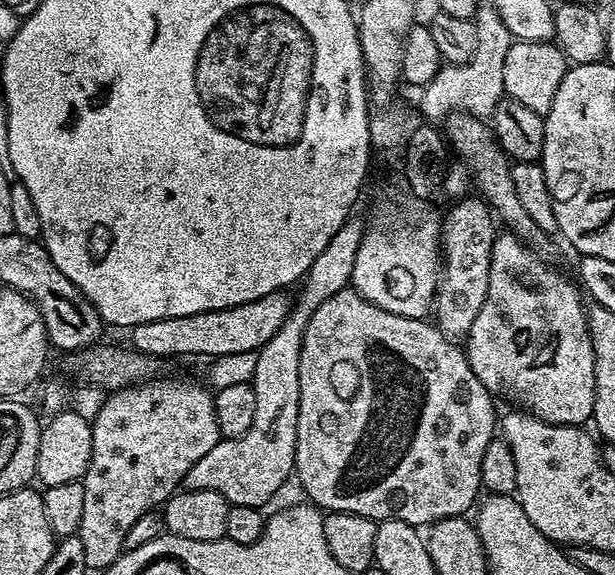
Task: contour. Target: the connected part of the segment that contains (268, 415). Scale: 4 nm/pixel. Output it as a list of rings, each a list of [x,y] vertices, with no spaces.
[[[356,219],[343,223],[335,235],[331,235],[331,243],[319,251],[319,259],[311,263],[303,280],[295,293],[295,300],[289,310],[289,318],[267,339],[262,349],[257,350],[258,363],[251,382],[255,391],[257,406],[255,407],[255,423],[251,423],[251,431],[241,437],[231,437],[218,441],[199,463],[187,471],[183,482],[186,489],[206,489],[219,491],[230,505],[255,507],[261,509],[280,491],[288,477],[294,476],[295,439],[299,423],[299,355],[307,323],[311,315],[323,303],[323,299],[331,299],[339,291],[350,288],[355,267],[355,255],[359,251],[359,243],[363,234],[363,225]]]

